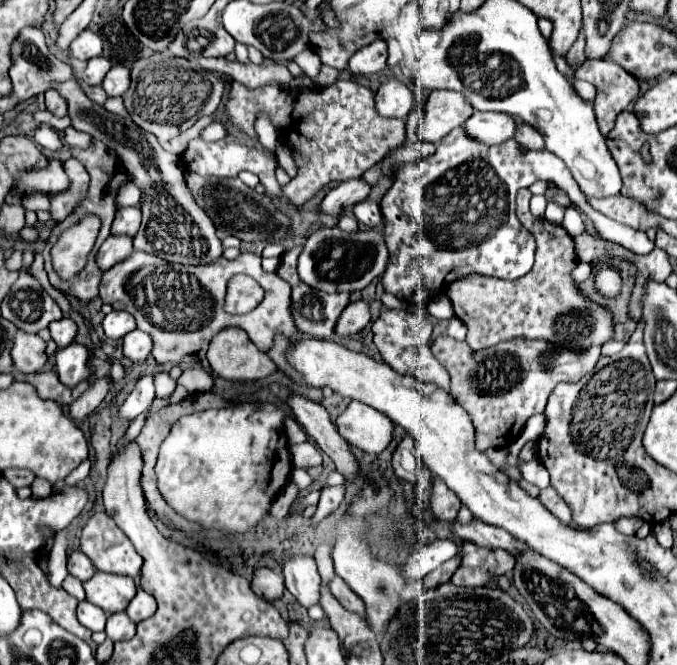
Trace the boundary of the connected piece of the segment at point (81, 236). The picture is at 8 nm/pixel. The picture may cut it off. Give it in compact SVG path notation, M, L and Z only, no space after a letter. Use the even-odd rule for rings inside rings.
M92 215L84 217L78 225L64 231L60 235L64 243L58 243L52 249L52 263L54 263L54 269L62 275L62 279L74 277L86 265L86 257L94 245L90 241L90 229L98 229L94 221L90 223L90 217ZM72 237L76 237L76 245L72 243Z

